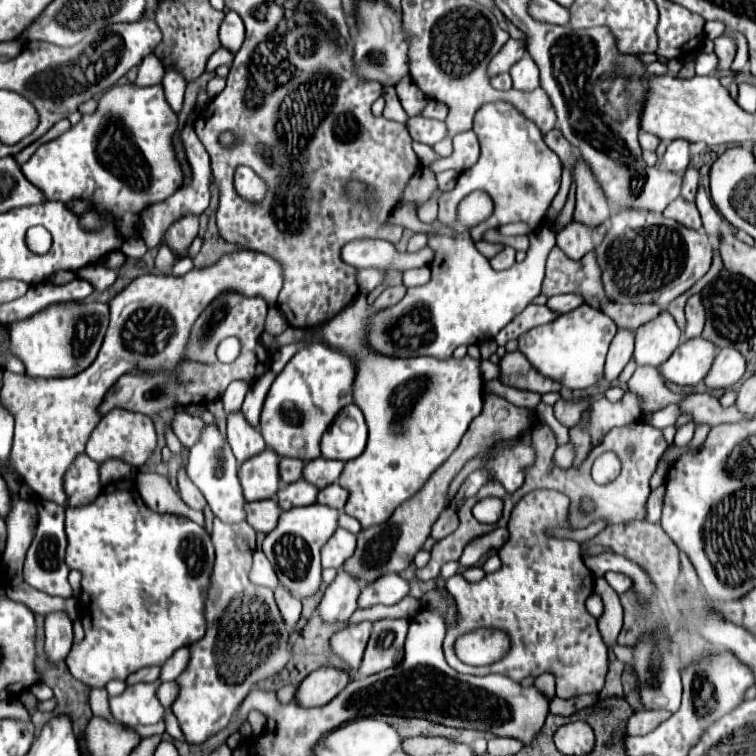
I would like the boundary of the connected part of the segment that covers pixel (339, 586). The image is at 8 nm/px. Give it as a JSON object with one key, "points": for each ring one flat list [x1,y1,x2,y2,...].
{"points":[[343,570,337,572,337,578,325,590,321,604,317,606,323,622,347,622,349,616,357,610,357,596,361,592,359,582]]}

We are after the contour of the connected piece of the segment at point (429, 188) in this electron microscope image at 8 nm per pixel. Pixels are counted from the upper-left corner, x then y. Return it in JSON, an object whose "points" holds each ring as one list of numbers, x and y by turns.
{"points":[[421,168,419,174,415,174,415,178,411,178,411,182,407,184,407,190,403,194,403,202,423,204,433,194,435,188,437,188,435,174,425,170,425,168]]}

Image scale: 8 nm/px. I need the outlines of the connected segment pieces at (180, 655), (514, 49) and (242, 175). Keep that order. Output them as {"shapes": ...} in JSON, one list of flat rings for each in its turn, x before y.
{"shapes":[[[179,648,163,666,161,666,161,680,163,682,167,682,167,680,177,680,183,672,185,672,185,668,187,668,187,664,189,664,189,658,191,658,191,652,189,652,189,648]],[[509,38,507,44,499,50,499,54,491,60,489,74,495,76,495,74,501,74,501,72,509,72,509,68,511,68,519,58,523,58,523,54,525,54,525,44,523,44,523,40]],[[247,166,237,168,237,192,241,194,241,198,245,198,249,202,261,200,265,190,267,188,263,186,263,180,251,168,247,168]]]}

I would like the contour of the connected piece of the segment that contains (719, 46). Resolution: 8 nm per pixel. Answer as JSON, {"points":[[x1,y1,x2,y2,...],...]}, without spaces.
{"points":[[723,34,719,38,713,40,715,42,715,54,719,56,719,68,717,70,727,70,731,68,731,62,735,58,735,52,737,52,737,44,731,36]]}

